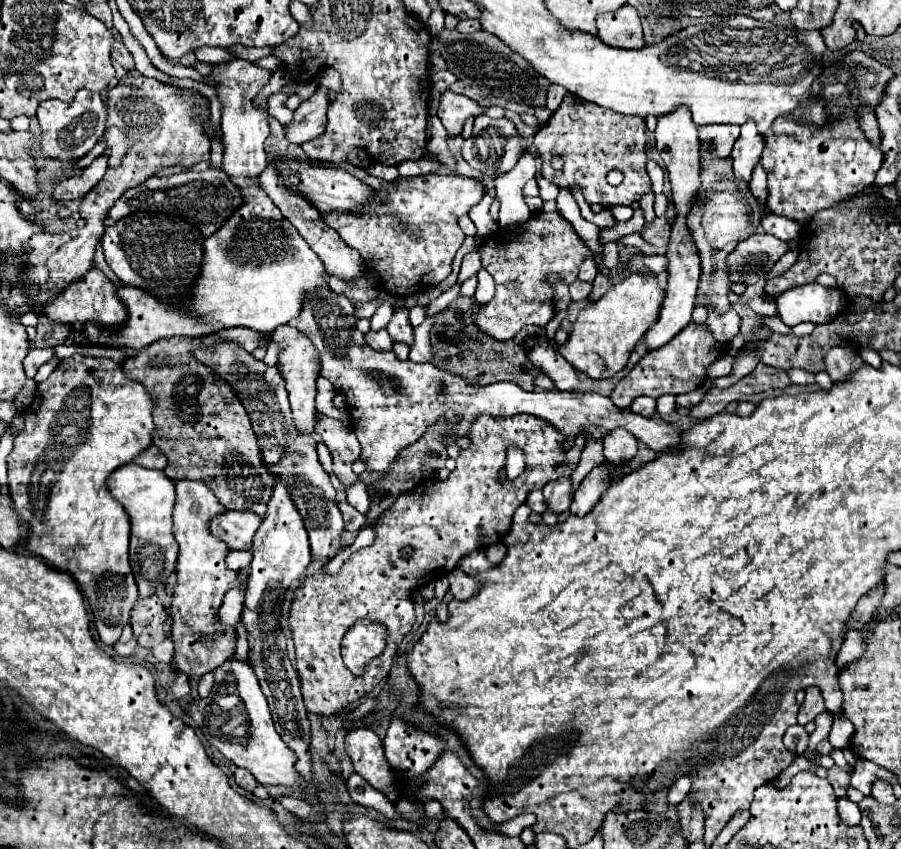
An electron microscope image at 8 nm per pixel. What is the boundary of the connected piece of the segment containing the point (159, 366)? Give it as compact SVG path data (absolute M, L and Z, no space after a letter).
M225 329L213 335L205 337L173 337L165 341L157 341L141 351L135 353L135 357L129 357L123 363L123 373L127 379L141 383L151 399L155 401L153 419L155 419L155 433L153 443L165 453L167 467L165 475L173 481L177 479L193 479L203 481L219 499L219 503L225 509L249 509L253 503L269 503L273 487L277 483L277 477L269 477L267 469L261 465L261 453L257 445L257 437L249 425L249 417L245 407L241 405L235 389L227 385L227 381L195 359L197 349L215 349L221 341L235 341L239 343L247 353L253 353L257 349L257 337L261 333L253 333L253 329Z

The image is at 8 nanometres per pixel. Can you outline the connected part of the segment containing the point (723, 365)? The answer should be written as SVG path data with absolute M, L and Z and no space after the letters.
M723 355L717 363L713 363L713 365L707 369L707 375L709 375L709 379L725 377L725 375L729 375L729 373L731 373L731 367L733 367L733 357Z

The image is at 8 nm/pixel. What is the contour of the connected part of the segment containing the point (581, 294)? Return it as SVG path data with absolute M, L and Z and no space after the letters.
M579 279L569 285L569 291L571 291L571 299L573 299L573 301L587 299L589 293L591 293L591 289L593 289L591 283L583 283L583 281L579 281Z

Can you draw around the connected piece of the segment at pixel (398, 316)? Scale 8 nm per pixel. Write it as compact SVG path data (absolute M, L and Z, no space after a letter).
M399 309L395 311L395 315L391 318L387 327L389 335L393 341L397 343L405 343L405 345L413 345L413 327L409 323L409 317L407 317L407 309Z

